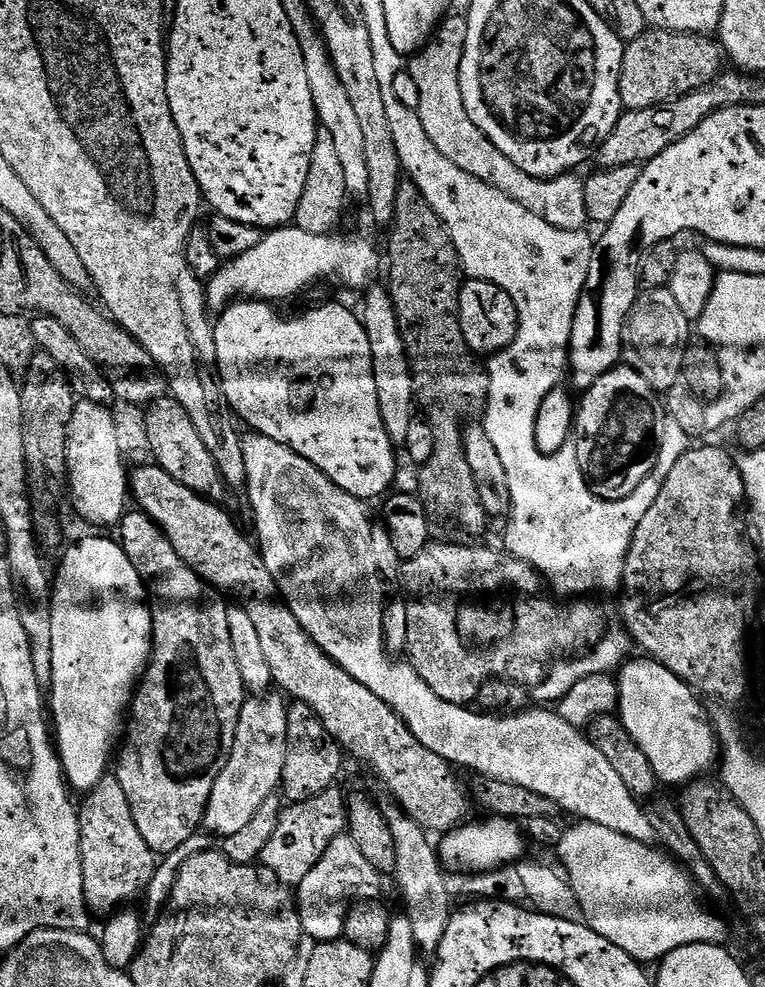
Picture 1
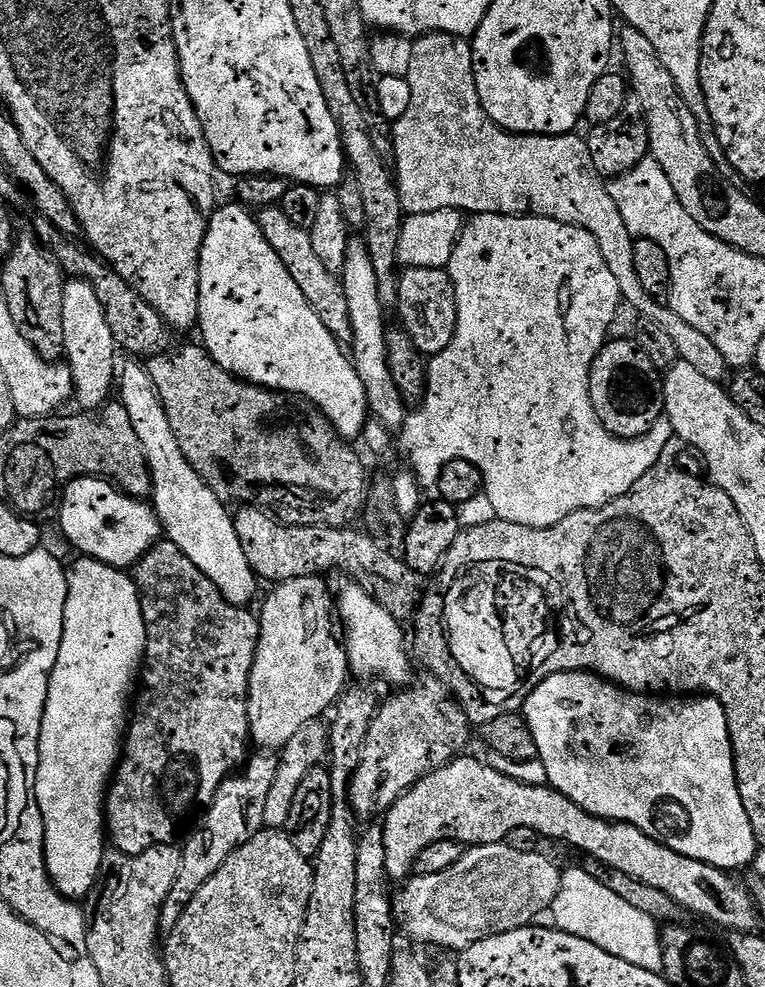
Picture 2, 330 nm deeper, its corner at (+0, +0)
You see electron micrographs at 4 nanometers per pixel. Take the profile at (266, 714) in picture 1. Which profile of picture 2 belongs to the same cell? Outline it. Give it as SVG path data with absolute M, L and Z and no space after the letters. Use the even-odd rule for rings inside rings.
M320 576L294 578L275 585L272 593L258 608L260 641L256 661L250 670L248 691L248 730L250 740L260 750L279 750L298 730L319 721L324 711L340 699L350 680L348 655L338 635L338 620L334 615L334 592L328 589L327 579Z

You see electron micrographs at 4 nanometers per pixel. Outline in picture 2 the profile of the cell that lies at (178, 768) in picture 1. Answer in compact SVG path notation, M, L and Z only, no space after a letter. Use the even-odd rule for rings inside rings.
M159 539L134 565L134 579L140 595L142 618L146 622L144 663L138 677L138 691L134 696L130 723L122 740L120 762L116 765L115 775L113 775L106 793L106 832L110 837L111 847L115 851L125 852L127 856L142 854L146 850L158 847L159 844L175 845L185 835L189 825L211 804L220 783L227 780L245 763L250 752L248 730L250 670L256 661L256 651L260 641L260 621L257 613L239 604L228 604L226 598L222 598L218 586L214 586L214 582L210 582L210 578L206 578L206 574L202 574L202 570L198 570L198 566L194 566L194 562L190 562L190 558L186 558L186 554L182 554L182 550L178 550L178 546L173 540Z

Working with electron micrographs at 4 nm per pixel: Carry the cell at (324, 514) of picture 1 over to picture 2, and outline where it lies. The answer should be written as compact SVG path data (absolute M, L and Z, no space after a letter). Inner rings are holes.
M344 582L340 592L338 588L338 620L342 625L342 643L353 677L377 676L388 684L400 684L396 686L407 685L413 679L413 661L410 659L409 649L408 652L404 649L401 621L395 620L390 610L386 610L386 606L382 606L370 594L366 594L362 586Z

